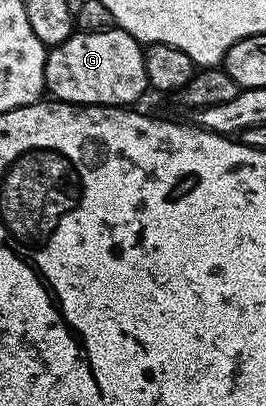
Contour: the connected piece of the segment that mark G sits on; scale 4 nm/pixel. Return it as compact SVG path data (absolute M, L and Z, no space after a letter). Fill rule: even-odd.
M118 26L100 32L72 31L68 40L48 51L43 83L56 101L88 106L131 106L149 88L143 48Z

